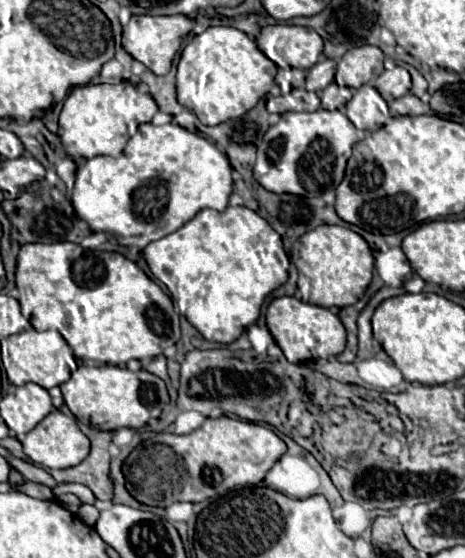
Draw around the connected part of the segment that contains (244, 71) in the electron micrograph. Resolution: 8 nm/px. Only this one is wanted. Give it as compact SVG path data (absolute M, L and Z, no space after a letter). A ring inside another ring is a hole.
M212 26L194 36L182 50L176 74L178 102L192 110L202 124L216 126L252 110L274 86L276 70L278 66L244 32L228 26Z

